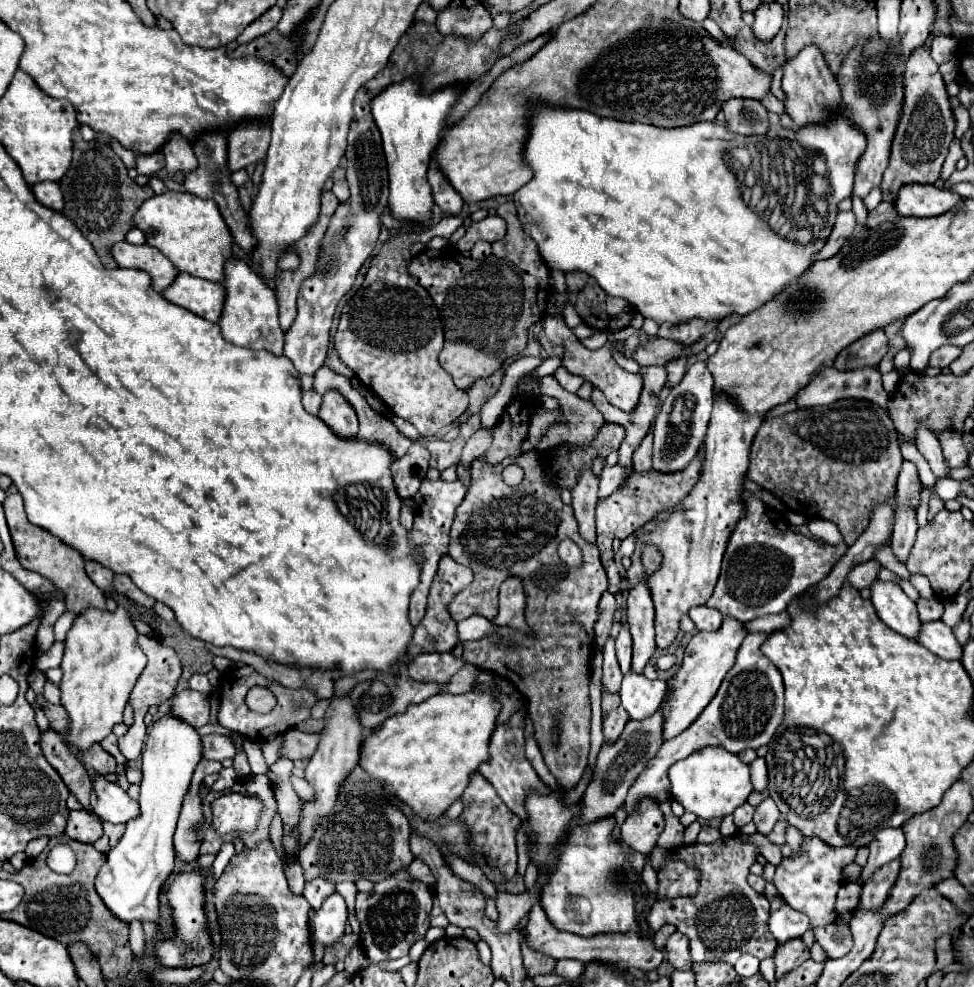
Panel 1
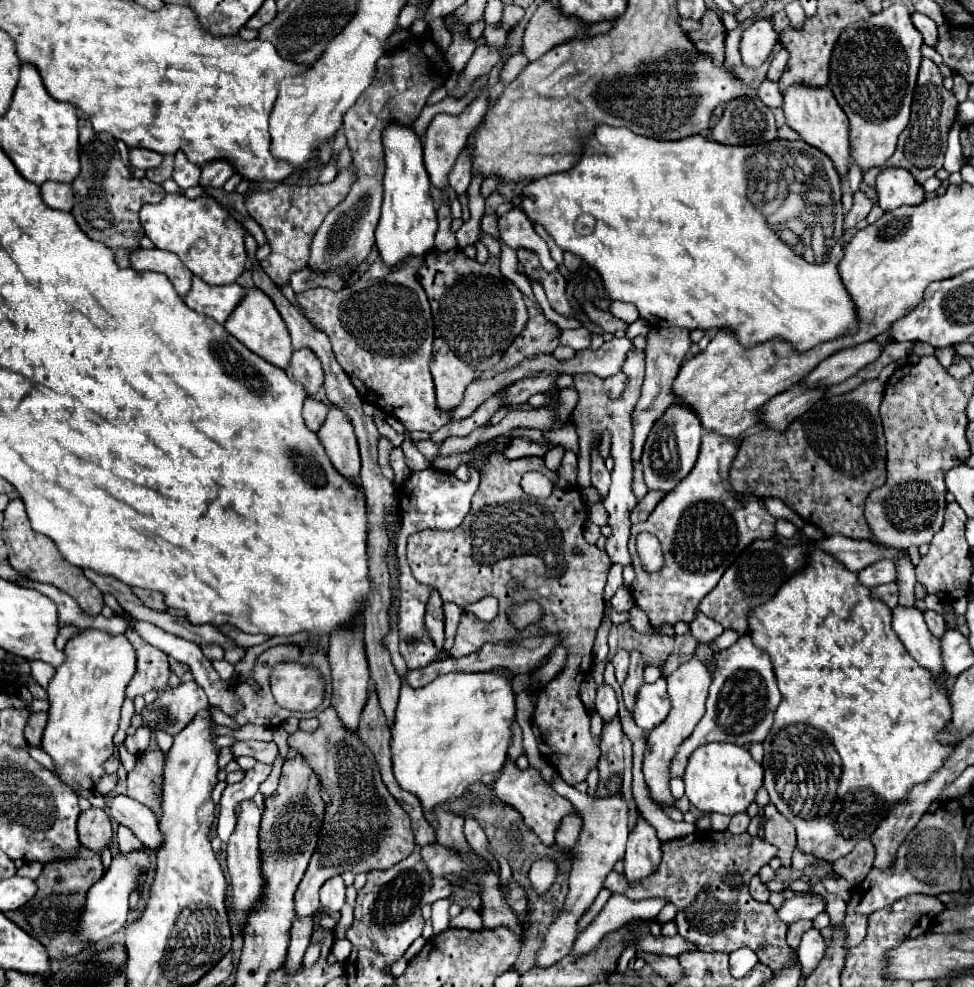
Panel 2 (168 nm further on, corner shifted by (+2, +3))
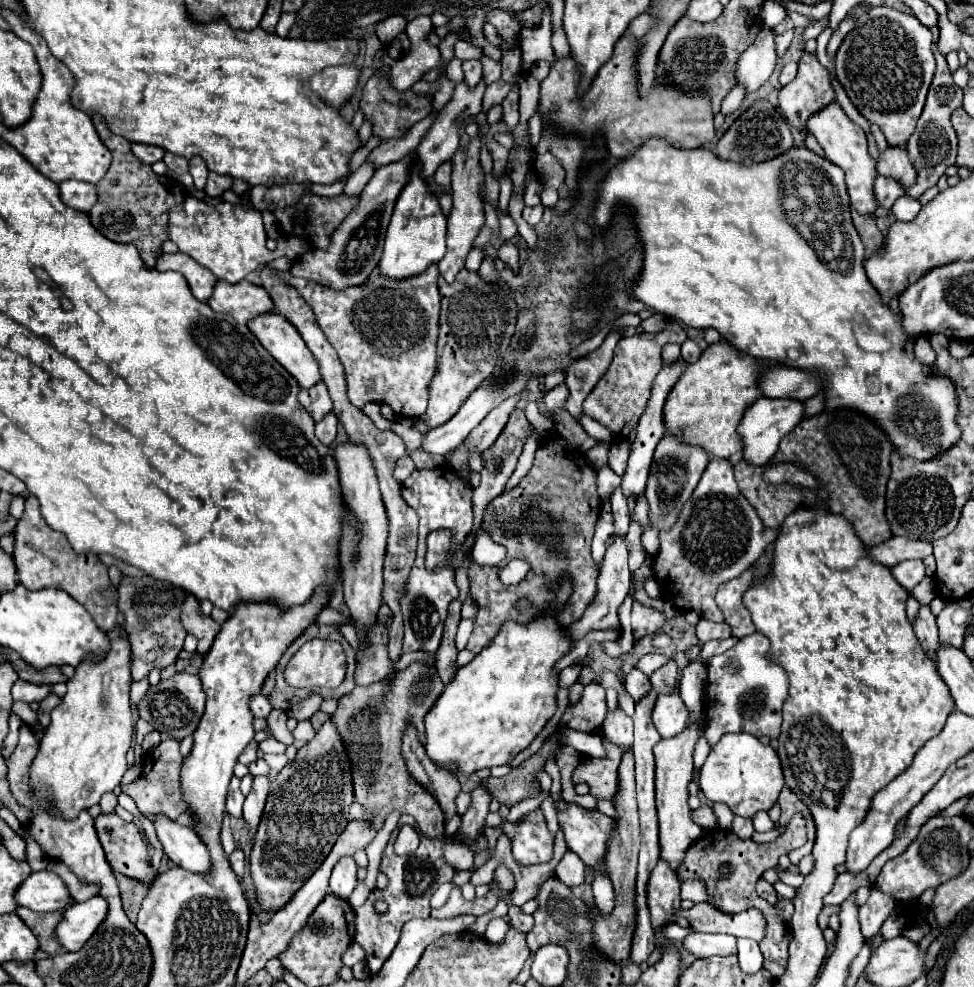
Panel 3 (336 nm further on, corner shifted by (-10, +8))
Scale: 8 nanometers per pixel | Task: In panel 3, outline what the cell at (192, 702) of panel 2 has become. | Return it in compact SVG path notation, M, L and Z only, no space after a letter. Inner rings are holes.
M181 672L169 680L161 680L157 686L151 686L147 696L139 702L137 710L139 710L139 716L143 720L147 720L155 730L159 730L175 740L181 740L181 738L193 734L195 728L199 726L199 720L205 710L205 698L207 696L203 692L201 678L195 674L189 674L189 672Z

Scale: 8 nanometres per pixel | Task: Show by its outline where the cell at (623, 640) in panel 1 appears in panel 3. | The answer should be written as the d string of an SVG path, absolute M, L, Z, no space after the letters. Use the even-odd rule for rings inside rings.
M633 666L625 678L625 688L633 696L633 700L639 700L639 696L643 696L643 692L647 692L647 688L651 688L651 684L649 684L649 678L639 668Z

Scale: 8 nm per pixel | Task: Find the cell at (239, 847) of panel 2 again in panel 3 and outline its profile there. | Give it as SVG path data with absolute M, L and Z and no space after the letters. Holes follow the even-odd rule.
M255 776L253 788L247 794L245 806L243 806L243 818L245 818L245 824L247 824L251 840L255 838L255 830L257 830L259 820L263 816L267 794L269 794L269 780L267 780L267 776Z

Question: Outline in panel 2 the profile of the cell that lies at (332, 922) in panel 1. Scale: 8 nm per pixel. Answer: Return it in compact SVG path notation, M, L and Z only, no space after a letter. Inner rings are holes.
M331 877L323 883L321 891L321 905L325 909L341 909L345 903L345 885L341 877Z

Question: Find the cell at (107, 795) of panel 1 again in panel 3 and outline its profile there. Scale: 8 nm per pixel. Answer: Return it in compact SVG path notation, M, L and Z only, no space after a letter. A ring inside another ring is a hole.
M155 814L155 830L157 838L163 844L165 854L181 868L187 868L189 872L207 872L209 870L209 852L203 842L199 842L199 836L187 826L181 826L175 820L169 820L163 814Z

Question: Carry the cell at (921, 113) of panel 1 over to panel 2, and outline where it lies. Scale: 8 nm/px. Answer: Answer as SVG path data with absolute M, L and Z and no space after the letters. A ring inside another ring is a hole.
M923 59L911 105L911 121L899 137L897 151L889 159L891 165L905 167L919 185L929 177L933 177L943 167L943 155L947 149L947 131L955 121L955 113L957 113L957 99L951 91L943 87L939 67L931 59Z

